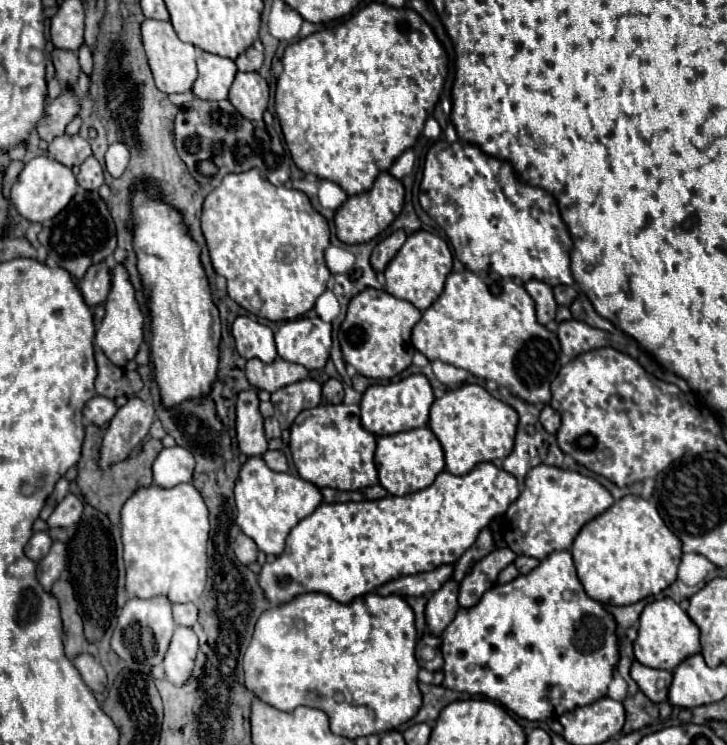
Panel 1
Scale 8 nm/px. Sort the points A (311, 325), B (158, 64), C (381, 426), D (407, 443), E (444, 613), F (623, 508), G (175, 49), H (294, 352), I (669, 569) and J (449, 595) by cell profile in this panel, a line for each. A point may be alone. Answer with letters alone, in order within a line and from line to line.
A H
B G
C
D
E J
F I

